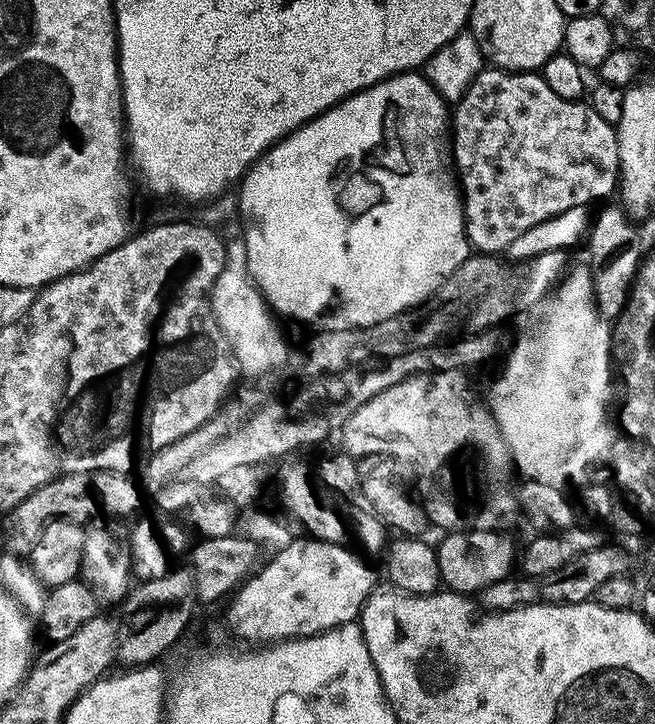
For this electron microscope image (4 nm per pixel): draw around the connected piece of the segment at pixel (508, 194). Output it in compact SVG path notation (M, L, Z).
M484 67L476 75L474 82L462 94L460 100L455 101L450 112L450 160L454 165L455 175L458 177L458 187L464 205L464 232L468 236L469 245L480 254L500 254L510 245L514 238L521 237L532 226L554 218L571 207L592 206L595 200L608 196L617 191L620 178L620 163L618 162L618 138L616 129L610 122L606 122L583 99L570 100L554 94L550 86L546 86L540 72L508 72L504 68Z

